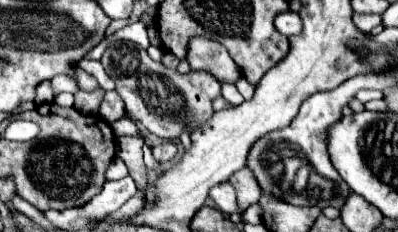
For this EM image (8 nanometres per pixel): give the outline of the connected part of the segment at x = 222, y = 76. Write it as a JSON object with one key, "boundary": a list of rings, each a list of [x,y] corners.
{"boundary":[[[194,38],[188,44],[186,60],[190,62],[192,70],[206,70],[214,74],[220,82],[236,82],[240,78],[240,72],[226,52],[222,44],[216,40],[206,40],[206,38]]]}

